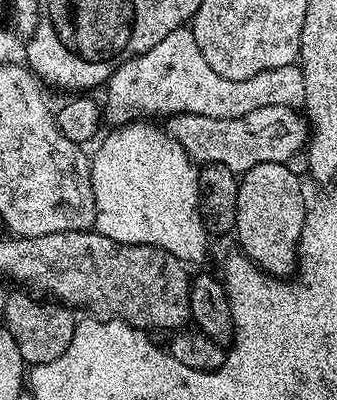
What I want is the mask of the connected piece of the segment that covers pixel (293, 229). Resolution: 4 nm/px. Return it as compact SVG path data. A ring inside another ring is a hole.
M286 162L259 163L240 174L239 203L235 215L235 238L240 252L265 274L285 279L297 268L297 248L307 212L305 193L297 173Z

